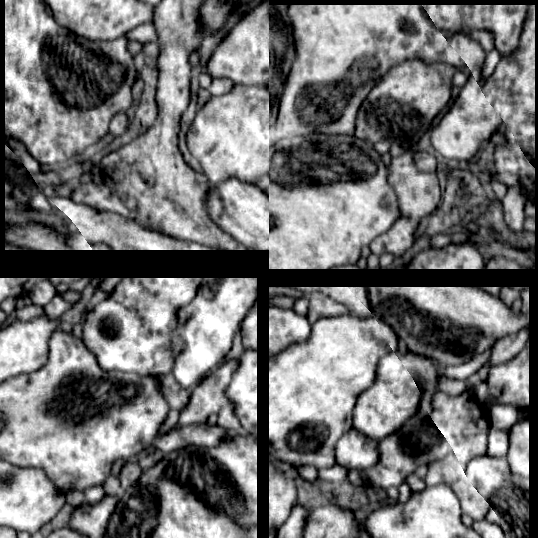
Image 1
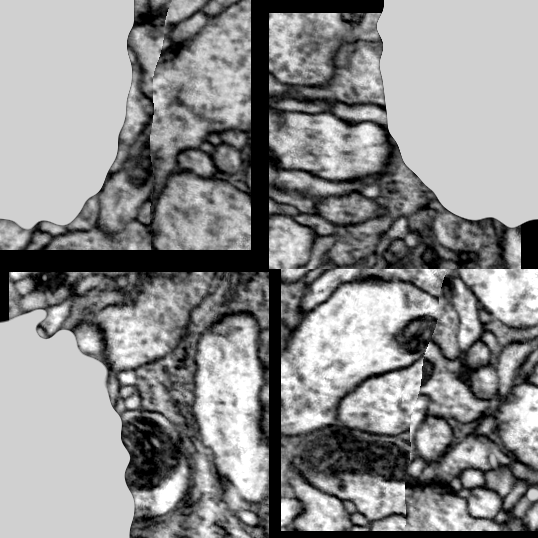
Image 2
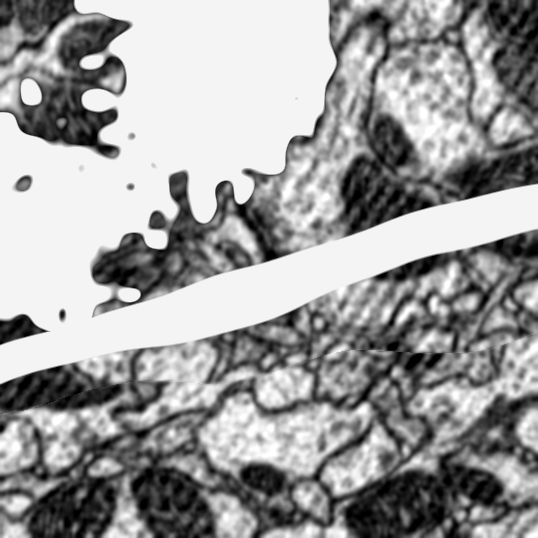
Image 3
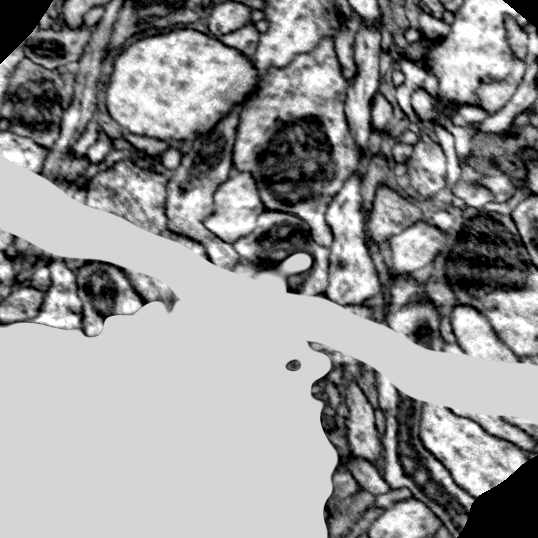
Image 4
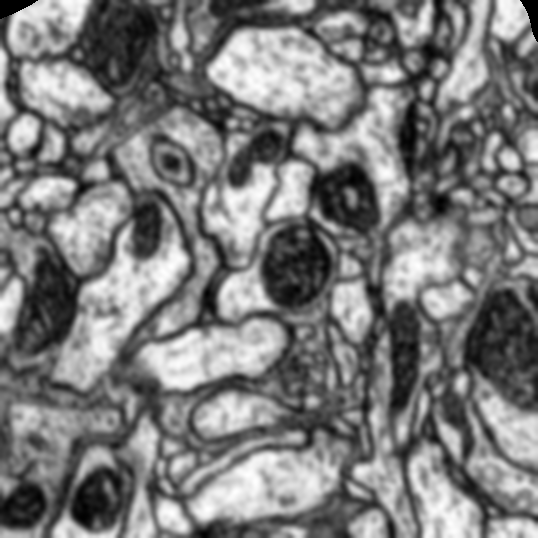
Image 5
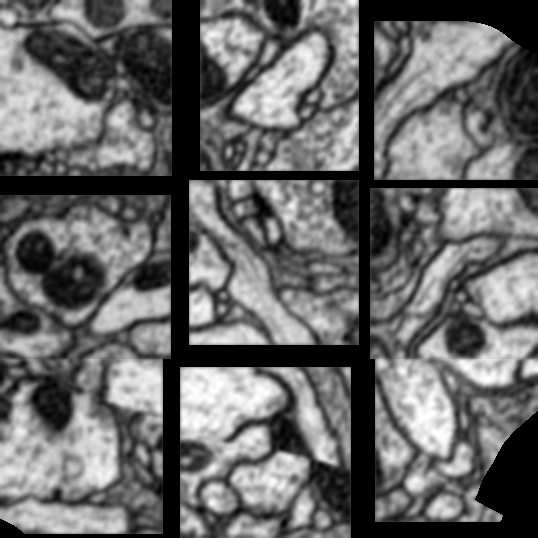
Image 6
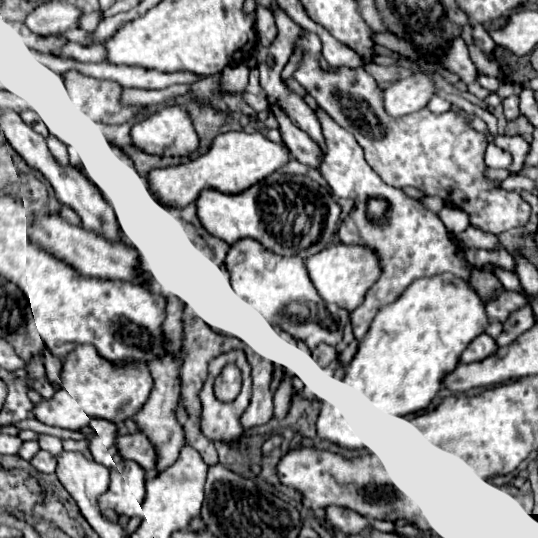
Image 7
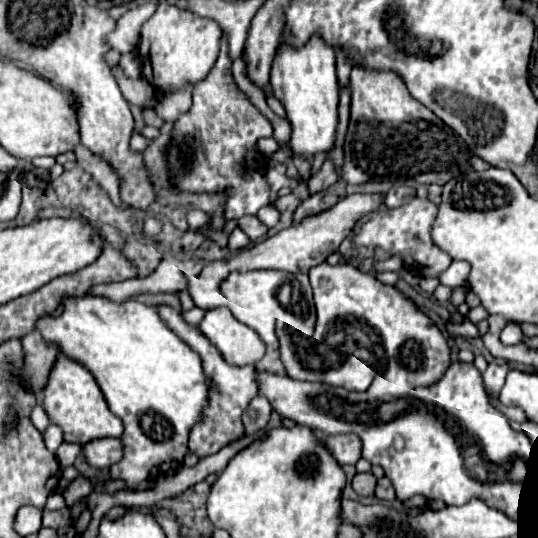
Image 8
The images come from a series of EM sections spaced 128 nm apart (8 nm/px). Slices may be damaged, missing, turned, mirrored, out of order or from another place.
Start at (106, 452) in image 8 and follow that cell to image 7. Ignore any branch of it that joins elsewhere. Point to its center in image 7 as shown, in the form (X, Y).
(70, 409)

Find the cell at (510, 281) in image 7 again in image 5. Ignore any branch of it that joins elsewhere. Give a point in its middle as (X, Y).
(456, 14)

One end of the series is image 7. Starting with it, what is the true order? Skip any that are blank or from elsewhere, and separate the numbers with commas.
7, 5, 4, 2, 8, 6, 1, 3

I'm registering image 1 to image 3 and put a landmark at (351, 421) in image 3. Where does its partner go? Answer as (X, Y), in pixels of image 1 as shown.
(356, 355)

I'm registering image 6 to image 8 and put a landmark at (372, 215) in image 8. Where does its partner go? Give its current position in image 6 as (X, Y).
(149, 136)

